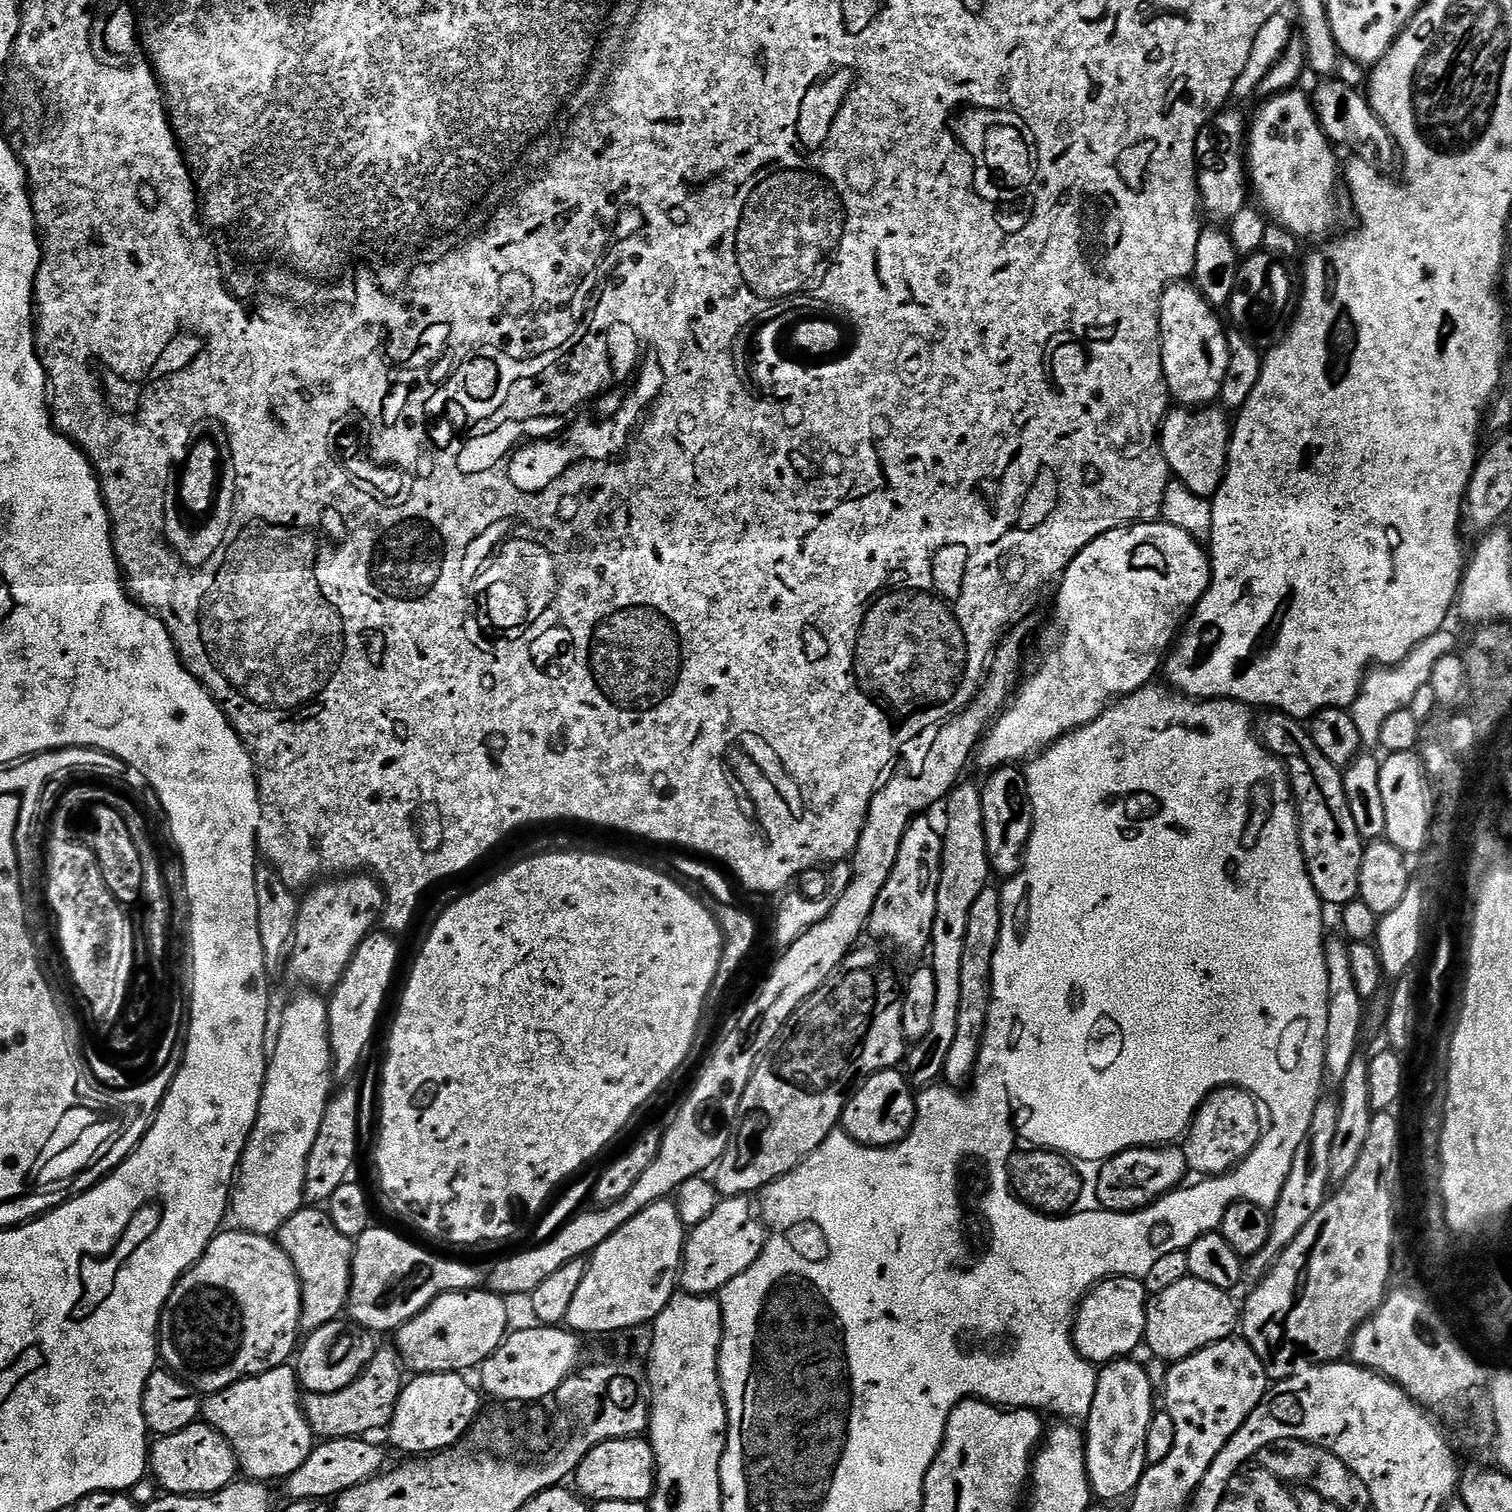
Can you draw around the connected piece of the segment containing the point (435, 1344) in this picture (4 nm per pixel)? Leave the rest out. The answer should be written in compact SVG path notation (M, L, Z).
M491 1290L442 1294L438 1298L434 1298L434 1302L430 1302L430 1306L426 1306L426 1310L422 1310L422 1314L410 1318L410 1322L406 1322L396 1329L394 1333L395 1351L400 1353L401 1361L409 1369L412 1367L411 1371L416 1374L426 1372L459 1372L464 1374L467 1373L467 1368L479 1369L484 1360L490 1358L490 1354L494 1354L494 1350L498 1350L498 1346L510 1331L508 1304L509 1301L505 1297Z

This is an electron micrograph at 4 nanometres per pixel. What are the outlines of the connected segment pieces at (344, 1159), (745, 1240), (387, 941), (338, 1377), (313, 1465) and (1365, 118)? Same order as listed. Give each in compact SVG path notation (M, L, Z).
M348 1082L344 1088L329 1099L322 1126L318 1126L318 1138L314 1138L314 1150L306 1162L305 1201L320 1206L338 1190L338 1186L349 1183L352 1167L356 1164L356 1151L360 1148L360 1092L355 1083Z
M729 1196L716 1205L714 1214L687 1233L684 1263L680 1270L683 1291L696 1296L719 1293L738 1274L742 1274L762 1254L769 1231L757 1205L747 1196Z
M373 930L358 946L348 969L342 974L338 986L328 1000L328 1033L332 1043L332 1071L335 1079L348 1082L353 1079L356 1067L364 1060L364 1051L372 1044L388 987L396 976L396 963L400 960L397 937L387 930Z
M348 1318L332 1320L326 1326L307 1333L305 1340L308 1341L299 1345L294 1360L296 1375L305 1393L330 1394L350 1386L350 1382L364 1373L372 1355L378 1351L378 1344L372 1341L375 1340L373 1333L359 1324L353 1324Z
M355 1436L337 1440L320 1440L313 1447L310 1458L306 1458L306 1462L302 1462L302 1466L298 1466L298 1470L294 1470L294 1474L286 1478L287 1499L328 1502L346 1490L379 1476L386 1468L384 1452L370 1441L371 1439Z
M1338 78L1325 79L1321 84L1324 85L1317 90L1316 96L1314 92L1314 107L1329 140L1337 145L1345 144L1346 147L1353 148L1358 155L1364 156L1360 158L1365 161L1375 162L1380 166L1390 163L1392 155L1397 155L1398 149L1392 143L1392 136L1378 114L1374 114L1367 95L1359 88L1346 86Z

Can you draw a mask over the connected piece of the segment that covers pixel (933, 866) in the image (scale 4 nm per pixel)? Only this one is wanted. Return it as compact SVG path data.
M917 818L910 822L906 834L902 834L902 846L898 846L898 862L894 862L894 870L890 870L890 878L886 886L882 886L882 894L874 902L872 916L868 919L867 931L873 932L880 940L889 940L897 944L904 952L912 956L920 956L929 951L932 942L932 927L934 926L934 914L938 902L938 878L940 877L940 863L942 862L942 850L944 849L944 837L941 829L936 828L928 818Z

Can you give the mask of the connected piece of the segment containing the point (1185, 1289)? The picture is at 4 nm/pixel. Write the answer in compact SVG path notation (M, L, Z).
M1192 1276L1186 1277L1182 1282L1162 1290L1162 1294L1152 1296L1148 1302L1146 1314L1146 1330L1144 1331L1144 1344L1149 1348L1151 1355L1167 1362L1175 1362L1210 1346L1214 1342L1222 1342L1233 1335L1238 1328L1238 1304L1232 1301L1231 1291L1210 1286L1210 1282L1195 1280Z

